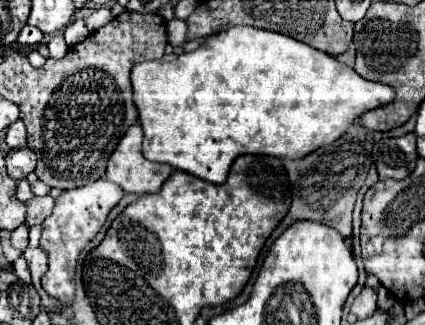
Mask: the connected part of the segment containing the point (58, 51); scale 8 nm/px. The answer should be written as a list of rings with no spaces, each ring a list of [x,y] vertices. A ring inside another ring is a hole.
[[[55,35],[55,37],[47,39],[47,47],[49,47],[49,53],[51,53],[53,59],[65,57],[65,53],[67,53],[67,49],[69,49],[67,43],[65,43],[65,39],[63,39],[63,35]]]

